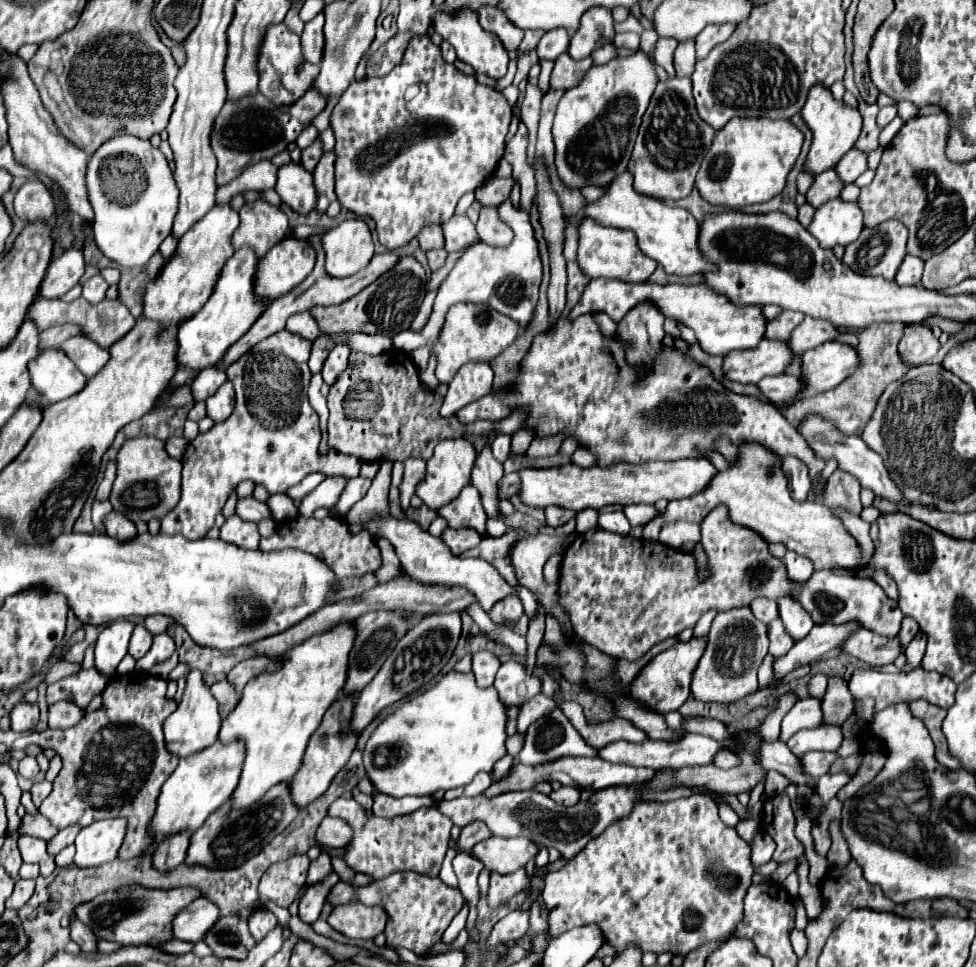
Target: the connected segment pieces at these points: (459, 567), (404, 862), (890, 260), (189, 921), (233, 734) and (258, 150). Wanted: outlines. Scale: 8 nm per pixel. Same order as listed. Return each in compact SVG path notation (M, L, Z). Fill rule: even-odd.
M391 517L391 519L385 519L385 521L373 521L369 525L363 525L363 529L369 531L373 537L383 535L385 539L389 539L395 545L397 557L399 557L399 561L405 567L409 577L413 577L415 581L421 581L421 583L439 583L439 585L447 585L447 587L465 587L467 591L471 591L475 595L477 603L485 611L489 611L497 599L503 599L505 595L515 593L511 589L511 585L505 583L505 579L501 579L497 569L491 567L487 561L453 555L449 551L449 547L445 547L441 537L429 535L415 521L409 521L409 519L399 521L399 519Z
M341 797L331 803L329 815L345 819L355 831L345 853L345 863L353 871L369 873L373 879L383 879L397 871L417 871L431 877L439 875L441 863L449 847L449 831L453 823L437 809L421 807L415 813L409 813L409 817L397 815L391 819L380 817L367 819L363 807L355 799Z
M897 219L883 221L877 227L865 227L859 239L845 247L843 263L863 275L883 275L885 279L893 279L901 261L907 255L907 237L909 237L907 227Z
M199 897L173 917L171 931L175 939L197 943L203 939L205 931L209 931L209 927L213 927L217 919L219 919L219 909L211 901Z
M343 623L325 635L313 635L305 643L289 649L277 673L257 675L245 685L239 703L223 719L219 731L223 745L235 741L245 743L245 765L231 795L231 807L249 807L273 785L289 781L295 775L311 733L319 727L327 707L339 697L351 647L353 625Z
M309 89L297 103L291 105L273 105L265 95L257 93L245 99L237 99L233 103L225 103L221 115L215 119L211 143L217 157L217 185L225 185L241 171L261 159L271 159L279 151L287 149L291 141L299 137L299 133L311 123L315 115L323 111L327 101L315 91Z

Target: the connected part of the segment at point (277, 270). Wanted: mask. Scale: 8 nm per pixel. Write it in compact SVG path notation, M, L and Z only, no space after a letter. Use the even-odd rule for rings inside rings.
M285 237L277 245L273 245L257 263L257 273L253 281L255 295L261 299L279 299L287 295L293 287L297 287L315 267L315 251L309 247L309 241L305 239L295 239L295 237Z

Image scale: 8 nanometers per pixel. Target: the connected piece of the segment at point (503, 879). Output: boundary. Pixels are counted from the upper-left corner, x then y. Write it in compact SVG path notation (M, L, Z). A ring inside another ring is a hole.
M519 869L511 875L499 875L499 873L491 873L491 887L489 887L489 907L491 911L507 905L509 899L513 899L517 893L521 891L529 891L531 889L531 875L525 873L525 869Z

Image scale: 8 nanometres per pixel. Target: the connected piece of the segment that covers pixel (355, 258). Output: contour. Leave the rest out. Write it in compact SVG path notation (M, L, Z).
M345 219L341 221L335 229L327 231L323 237L323 249L327 253L327 263L325 263L325 269L329 275L333 277L351 277L353 273L365 269L373 257L373 233L367 225L365 219Z

